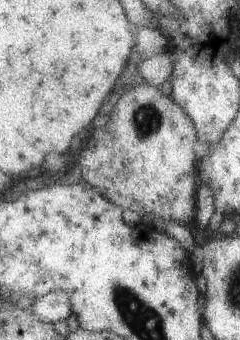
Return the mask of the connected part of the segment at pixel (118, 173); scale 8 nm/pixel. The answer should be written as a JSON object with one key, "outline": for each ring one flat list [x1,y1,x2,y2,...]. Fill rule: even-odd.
{"outline":[[148,83,133,85,123,92,105,123,110,136,89,136,87,143,74,156,78,174,110,203,129,209,135,217,152,214,153,218,171,220,182,226,191,224,194,218,194,202,197,187,197,160,193,153,196,130,188,116,171,97,163,96,156,86]]}

